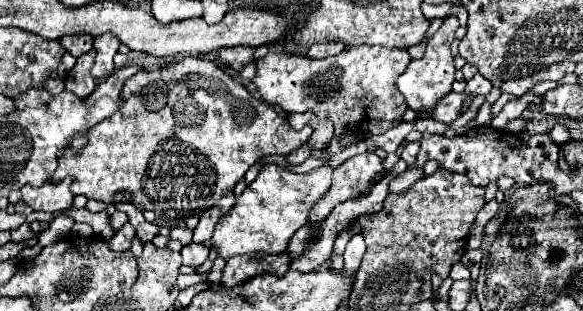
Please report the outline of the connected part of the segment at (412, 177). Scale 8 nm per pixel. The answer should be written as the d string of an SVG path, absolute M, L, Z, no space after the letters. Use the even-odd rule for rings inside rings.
M408 167L404 173L400 173L398 177L392 179L390 191L392 193L404 193L404 191L408 191L408 187L412 187L422 177L424 177L424 173L420 167Z

